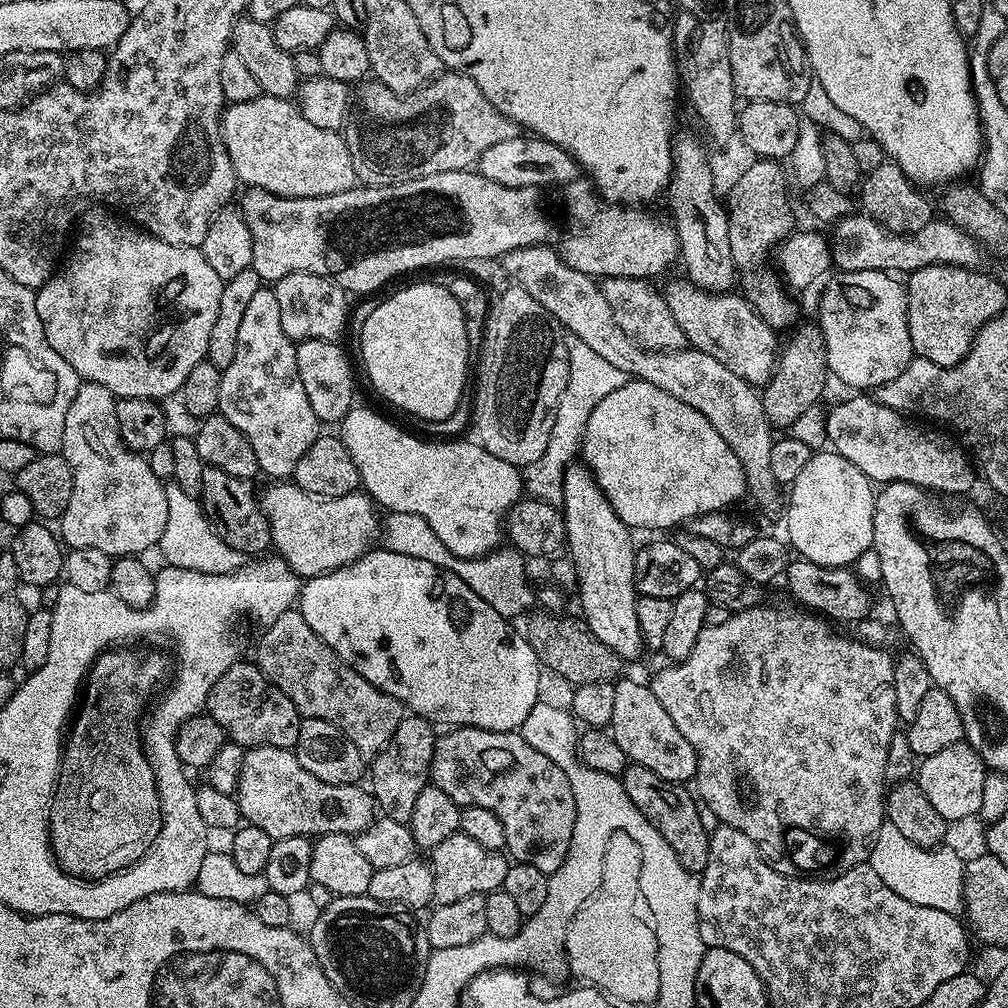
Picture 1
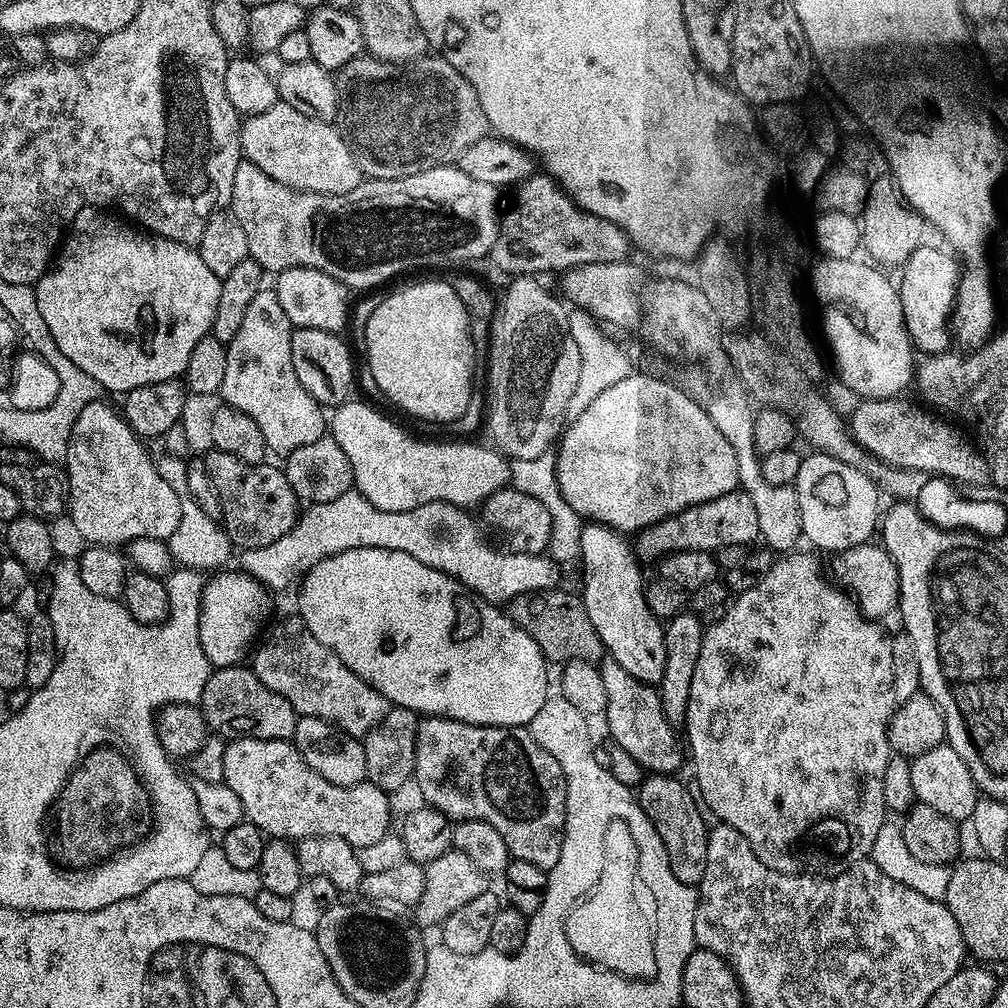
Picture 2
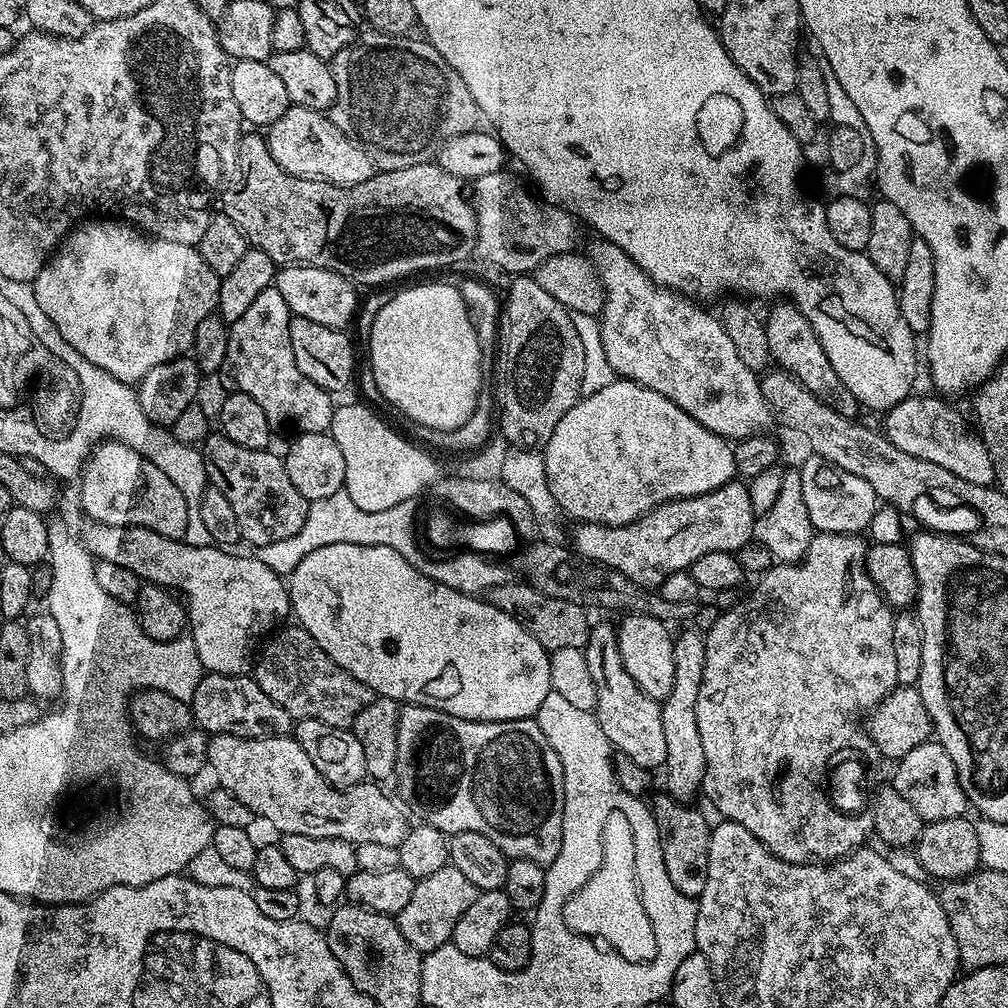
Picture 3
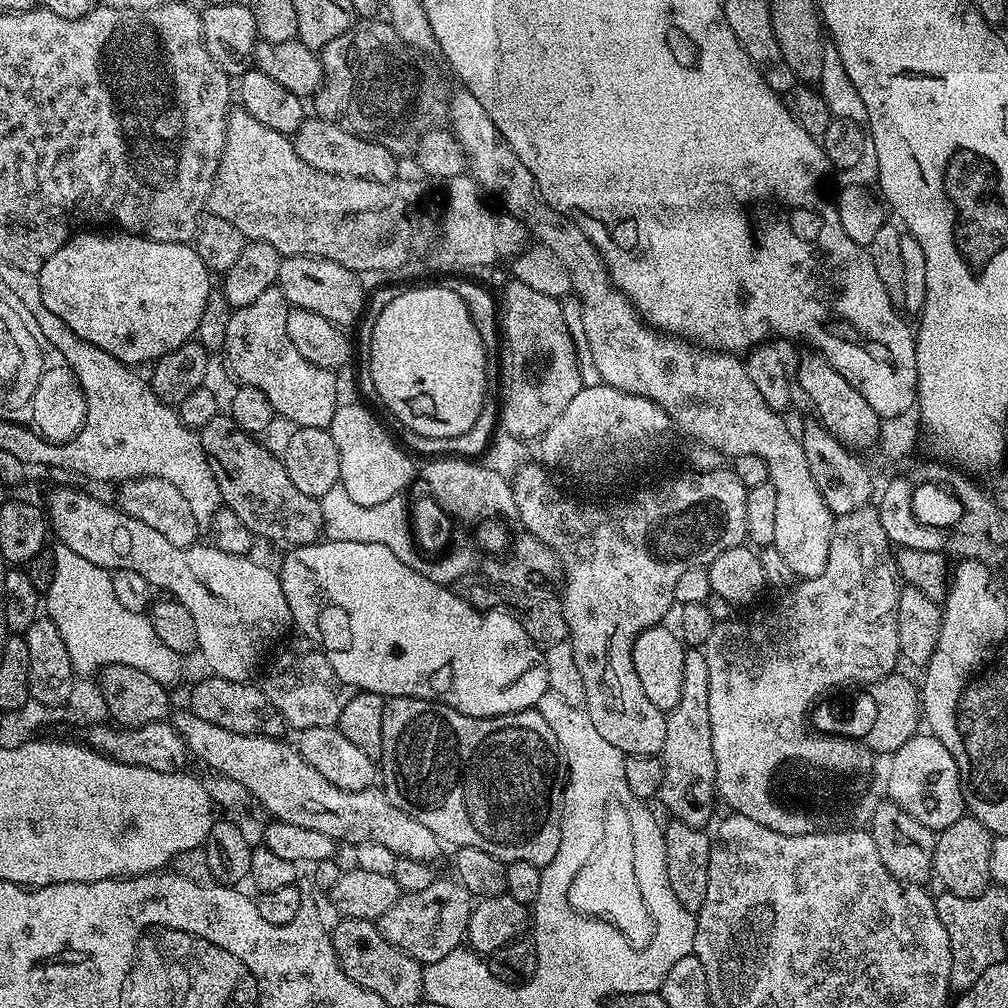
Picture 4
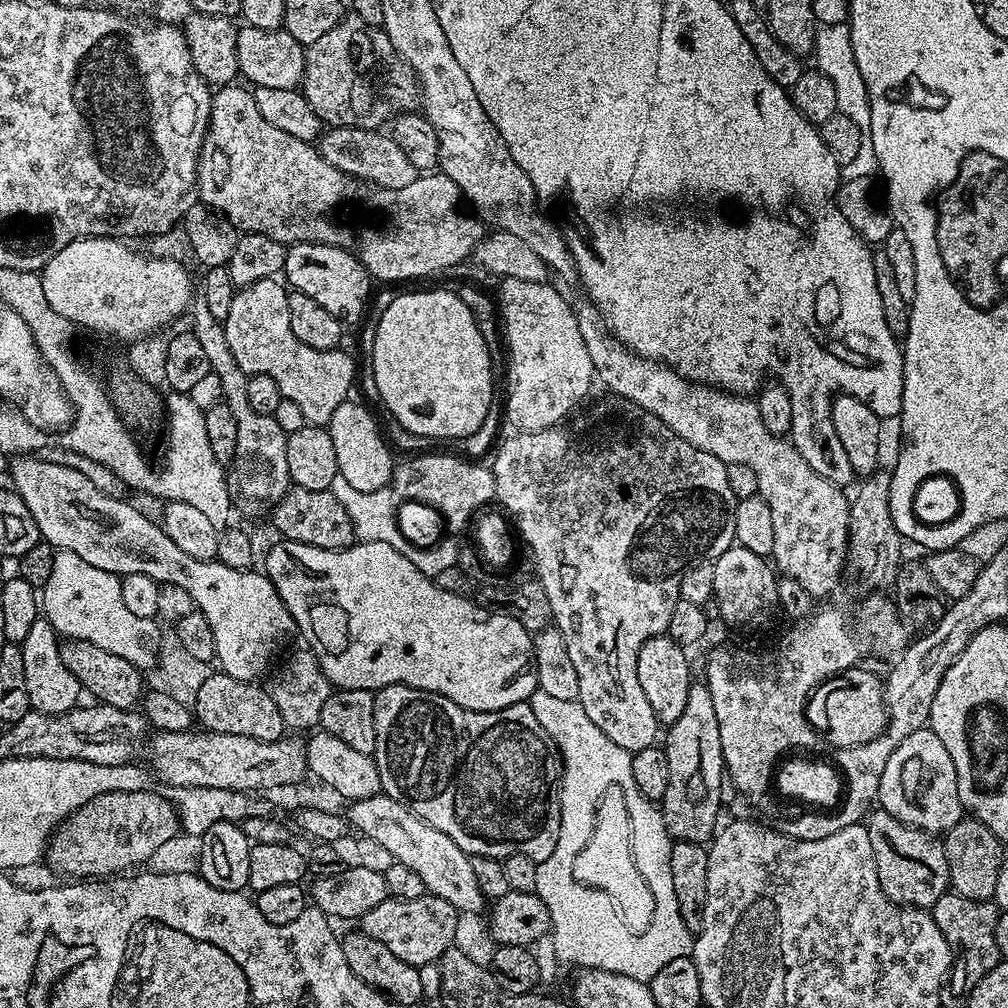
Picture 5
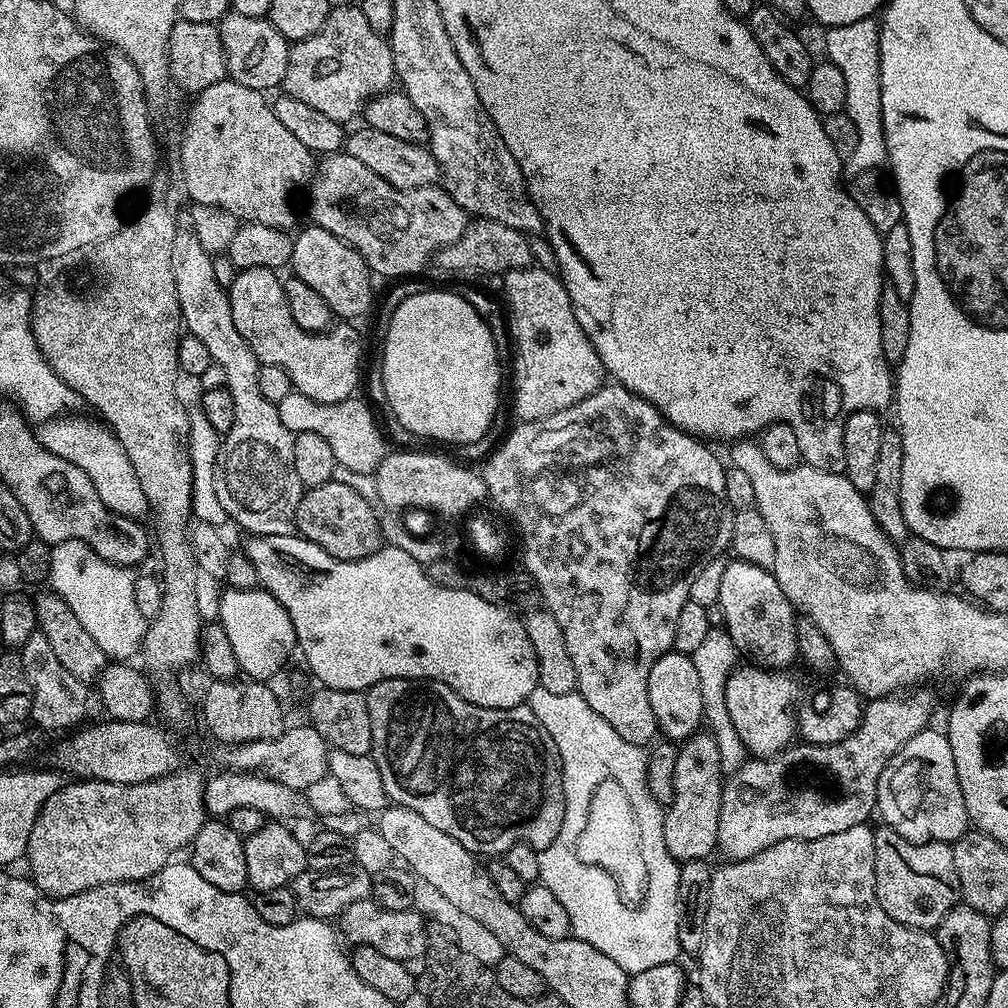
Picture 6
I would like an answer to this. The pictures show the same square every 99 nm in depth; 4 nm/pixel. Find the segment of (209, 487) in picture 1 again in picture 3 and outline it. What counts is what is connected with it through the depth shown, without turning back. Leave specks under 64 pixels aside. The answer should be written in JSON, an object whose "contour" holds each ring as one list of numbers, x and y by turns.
{"contour":[[220,430,204,437,202,451,209,485,226,494,230,507,238,518,240,538,245,545,252,544,253,549,270,546,270,542,282,542,282,538,290,538,293,534,298,534,298,530,302,530,302,522,306,522,310,501,302,494,298,494,294,482,290,482,290,474,286,474,286,466,279,455,275,456,268,448,246,449,245,446,232,442]]}

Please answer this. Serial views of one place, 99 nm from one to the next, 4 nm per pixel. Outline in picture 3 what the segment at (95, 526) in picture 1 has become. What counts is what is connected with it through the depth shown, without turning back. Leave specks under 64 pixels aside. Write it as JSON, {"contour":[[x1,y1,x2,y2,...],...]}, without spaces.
{"contour":[[106,440,96,445,88,457,79,477,80,504,88,515,89,521,105,524,106,526,130,526,131,528,145,528,154,530,171,540,183,537,188,519,186,518,186,498,182,498,182,490,154,466,142,454,138,454,133,448,125,444,119,444,117,440]]}

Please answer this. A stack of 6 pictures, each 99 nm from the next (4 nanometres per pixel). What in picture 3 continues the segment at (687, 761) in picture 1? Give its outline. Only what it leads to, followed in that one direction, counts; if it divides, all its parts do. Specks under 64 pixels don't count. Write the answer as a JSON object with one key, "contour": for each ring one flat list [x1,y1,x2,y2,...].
{"contour":[[593,623,583,649,586,666,594,678,594,690,598,690,595,714,602,726,602,734,606,734,608,743,616,752,626,754,626,758,638,762,638,766,649,770,663,769,666,762,666,738,662,731,660,704,649,698,638,682,626,674,626,666,622,666,622,654,618,654,616,628]]}

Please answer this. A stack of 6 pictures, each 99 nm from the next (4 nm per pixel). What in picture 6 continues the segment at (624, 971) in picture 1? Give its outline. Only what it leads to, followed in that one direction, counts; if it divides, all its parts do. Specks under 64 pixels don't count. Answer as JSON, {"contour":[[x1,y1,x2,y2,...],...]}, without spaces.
{"contour":[[607,780,592,792,586,814,586,830,576,843,576,853,584,864,606,870,620,887,620,894,628,902,640,902,649,891,648,871,642,858,642,842,638,830,638,818,630,804,628,792,622,790,617,780]]}

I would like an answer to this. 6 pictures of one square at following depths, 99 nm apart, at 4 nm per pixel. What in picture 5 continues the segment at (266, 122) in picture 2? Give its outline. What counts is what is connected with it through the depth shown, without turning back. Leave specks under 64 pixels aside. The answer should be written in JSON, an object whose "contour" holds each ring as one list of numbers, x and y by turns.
{"contour":[[329,127,321,131,318,147,322,158,326,158,330,166,342,170,357,181,369,180,376,184,377,189,402,190,402,186,410,186,410,182,414,182,418,175,414,162,406,158,406,150,402,150,396,139,384,130]]}

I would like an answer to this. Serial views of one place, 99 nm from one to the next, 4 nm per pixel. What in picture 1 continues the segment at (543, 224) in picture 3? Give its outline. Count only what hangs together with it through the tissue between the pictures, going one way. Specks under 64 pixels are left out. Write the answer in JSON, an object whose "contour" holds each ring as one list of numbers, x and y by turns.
{"contour":[[577,178,563,185,564,204,568,207,568,229,560,236,558,251,560,257,574,270,593,278,634,278,651,281,652,276,660,276,672,263,677,263,680,244,676,240,676,229,671,223,659,220,656,216,644,212,643,207,618,204,605,200,596,191,591,179]]}

